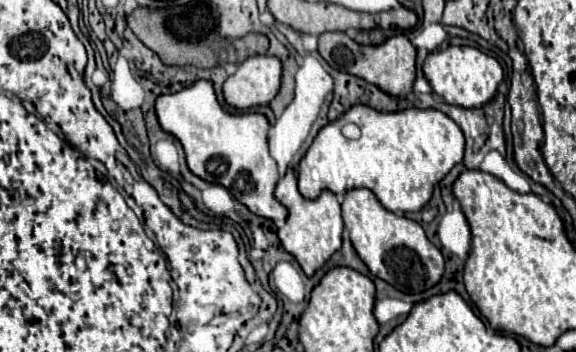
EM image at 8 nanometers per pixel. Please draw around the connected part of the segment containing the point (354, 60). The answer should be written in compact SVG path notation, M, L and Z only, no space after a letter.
M325 32L319 36L319 54L335 70L359 76L365 82L381 88L389 96L401 98L413 90L417 52L415 52L415 46L409 42L409 38L403 34L397 34L379 46L361 46L353 42L345 32Z

